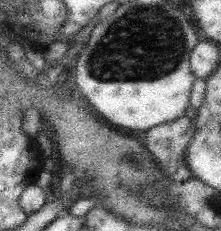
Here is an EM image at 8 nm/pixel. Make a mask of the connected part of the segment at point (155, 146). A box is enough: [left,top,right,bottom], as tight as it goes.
[140,116,194,182]

